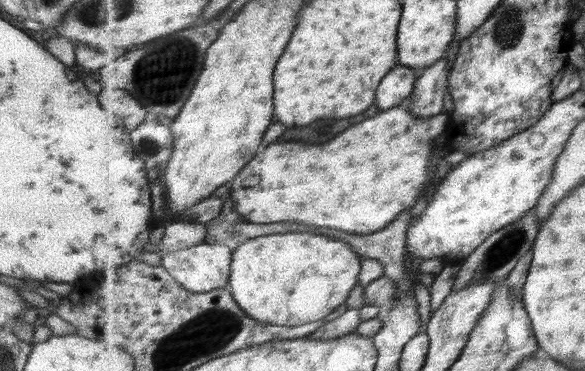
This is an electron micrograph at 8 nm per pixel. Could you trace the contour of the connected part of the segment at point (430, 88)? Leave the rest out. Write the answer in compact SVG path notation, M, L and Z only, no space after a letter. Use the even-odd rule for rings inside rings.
M455 55L442 58L436 65L422 71L412 101L407 106L416 118L432 118L450 110L450 75Z

